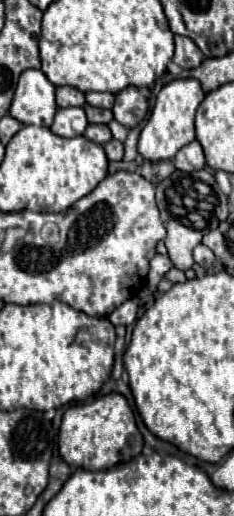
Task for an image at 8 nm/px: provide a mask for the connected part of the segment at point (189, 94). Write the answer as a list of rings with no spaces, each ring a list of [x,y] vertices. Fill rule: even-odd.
[[[177,78],[177,80],[171,80],[169,84],[165,84],[161,88],[161,92],[157,94],[157,100],[155,100],[155,106],[151,110],[147,124],[141,130],[139,154],[151,162],[171,160],[179,148],[193,142],[195,140],[195,110],[203,98],[205,98],[205,94],[201,90],[199,80]]]

